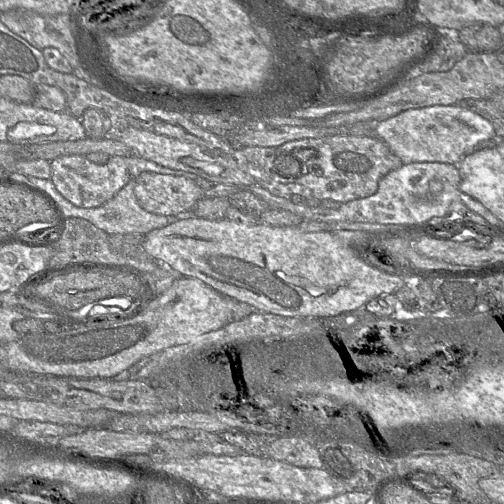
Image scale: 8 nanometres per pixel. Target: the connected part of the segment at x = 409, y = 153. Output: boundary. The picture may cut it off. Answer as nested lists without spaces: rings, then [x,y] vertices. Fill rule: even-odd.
[[[434,105],[418,109],[409,109],[389,119],[377,123],[376,137],[400,158],[403,164],[416,162],[438,162],[457,164],[468,154],[475,151],[475,146],[495,137],[495,130],[490,121],[468,109],[457,105]]]

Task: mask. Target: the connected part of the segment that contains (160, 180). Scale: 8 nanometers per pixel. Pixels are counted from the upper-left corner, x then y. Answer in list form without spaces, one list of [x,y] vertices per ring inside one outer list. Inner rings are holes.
[[[142,172],[136,178],[134,193],[147,212],[174,216],[192,210],[203,198],[203,190],[183,176]]]

